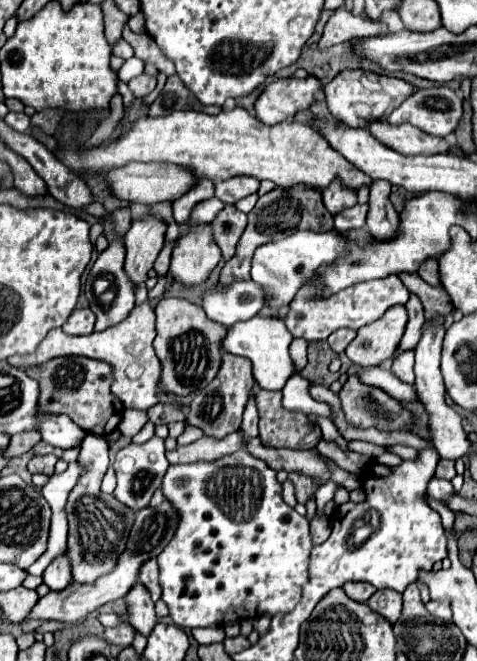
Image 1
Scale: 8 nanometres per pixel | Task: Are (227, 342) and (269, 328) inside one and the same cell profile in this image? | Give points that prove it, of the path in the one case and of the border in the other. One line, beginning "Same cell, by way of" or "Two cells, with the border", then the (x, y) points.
Same cell, by way of (248, 333)

